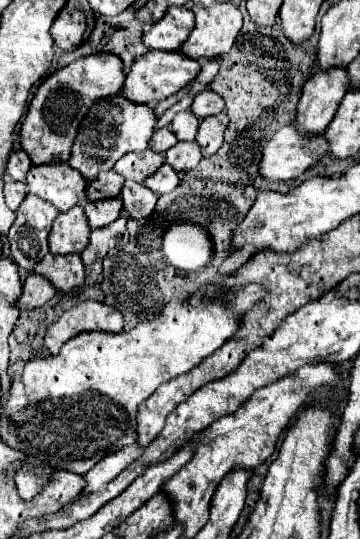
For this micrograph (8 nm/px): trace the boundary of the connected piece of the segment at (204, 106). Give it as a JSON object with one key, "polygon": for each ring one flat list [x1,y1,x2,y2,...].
{"polygon":[[204,89,204,91,200,91,200,93,194,97,192,113,194,113,198,119,206,119,206,117,216,115,216,113,222,113,222,111,224,111,224,99,222,99,220,95,216,95,214,91]]}

